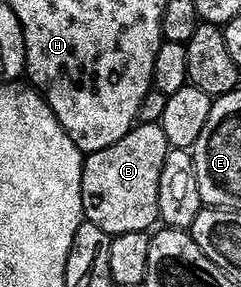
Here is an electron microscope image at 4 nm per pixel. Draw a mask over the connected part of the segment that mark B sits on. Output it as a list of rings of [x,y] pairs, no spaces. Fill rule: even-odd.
[[[140,121],[129,132],[125,132],[125,136],[117,140],[117,144],[109,144],[109,148],[101,148],[86,155],[81,172],[81,208],[84,219],[97,224],[101,232],[112,236],[121,232],[150,231],[159,222],[157,184],[161,181],[161,164],[165,164],[168,149],[165,132],[158,122]]]

